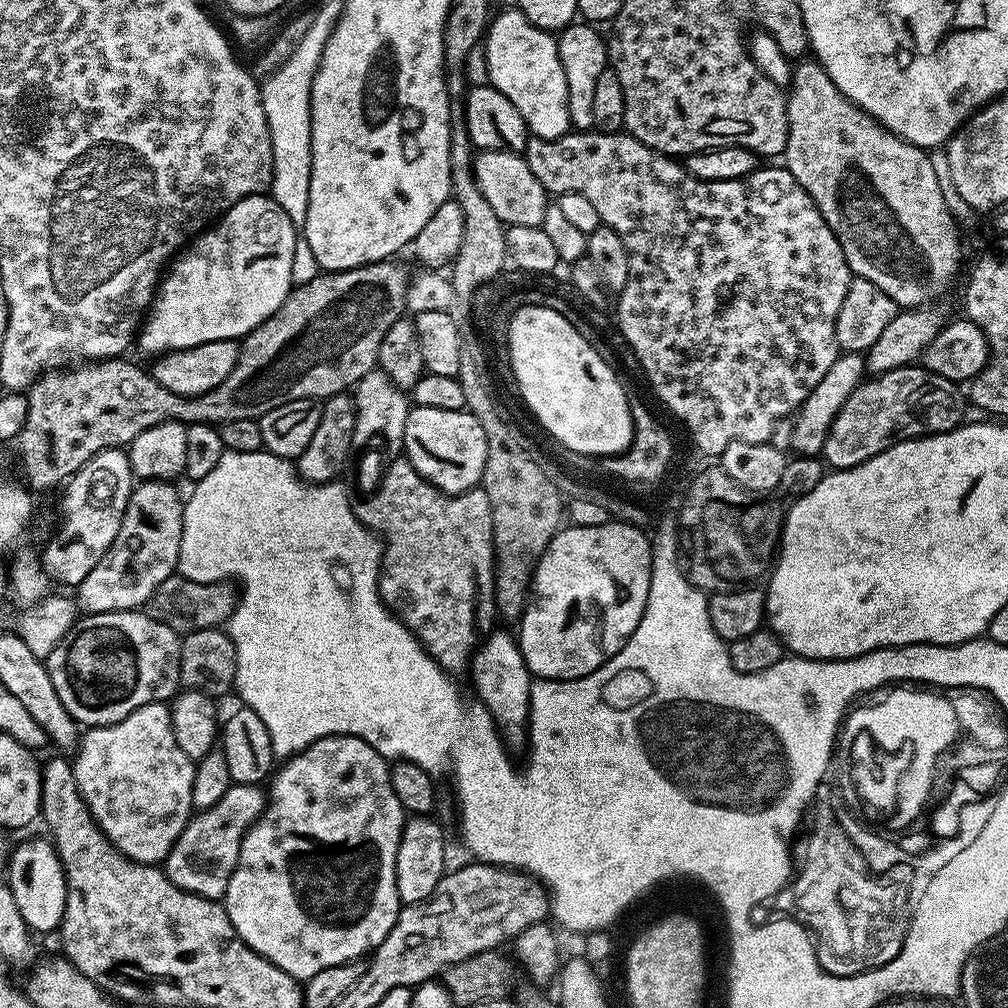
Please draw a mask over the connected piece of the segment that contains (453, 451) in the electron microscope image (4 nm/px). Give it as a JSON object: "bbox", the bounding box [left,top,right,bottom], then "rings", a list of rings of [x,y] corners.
{"bbox":[403,407,486,494],"rings":[[[409,407],[404,431],[403,455],[424,480],[449,494],[469,492],[483,481],[486,466],[486,430],[467,410],[430,410]]]}

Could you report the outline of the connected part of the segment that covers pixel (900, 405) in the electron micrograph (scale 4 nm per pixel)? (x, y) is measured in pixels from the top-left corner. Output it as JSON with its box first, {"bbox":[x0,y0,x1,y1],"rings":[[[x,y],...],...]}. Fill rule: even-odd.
{"bbox":[823,366,966,470],"rings":[[[909,366],[883,372],[861,382],[838,410],[826,434],[823,459],[832,470],[864,464],[874,454],[919,436],[933,436],[965,423],[966,396],[961,385],[929,372],[923,366]]]}

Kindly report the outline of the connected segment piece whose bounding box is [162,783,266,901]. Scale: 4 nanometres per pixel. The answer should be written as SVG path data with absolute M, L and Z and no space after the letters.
M232 784L214 806L197 811L162 862L164 873L176 888L219 901L236 869L240 846L252 823L264 812L266 792L260 784Z

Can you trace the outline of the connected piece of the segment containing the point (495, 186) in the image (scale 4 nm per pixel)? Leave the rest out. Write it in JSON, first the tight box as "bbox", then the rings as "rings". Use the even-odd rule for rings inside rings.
{"bbox":[472,151,550,226],"rings":[[[481,151],[475,157],[472,173],[476,175],[478,190],[486,197],[486,202],[494,209],[494,214],[505,225],[534,226],[543,225],[546,210],[550,203],[550,193],[544,189],[542,182],[534,178],[534,170],[530,170],[527,159],[519,152]]]}

